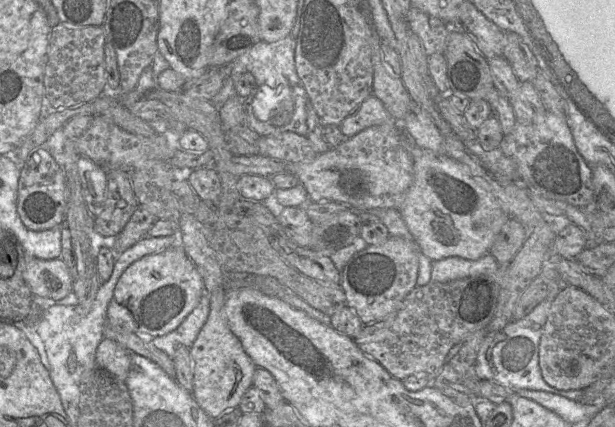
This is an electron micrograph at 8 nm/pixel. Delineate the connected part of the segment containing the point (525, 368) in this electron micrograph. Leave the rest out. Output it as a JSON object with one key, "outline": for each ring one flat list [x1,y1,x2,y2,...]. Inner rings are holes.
{"outline":[[550,293,524,318,510,321,501,330,487,332,475,362,475,373,479,379,494,381,511,389,541,390,558,395,558,389,550,386,542,377,539,366,540,339,555,297]]}

